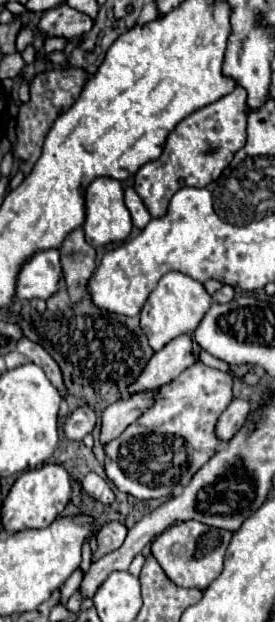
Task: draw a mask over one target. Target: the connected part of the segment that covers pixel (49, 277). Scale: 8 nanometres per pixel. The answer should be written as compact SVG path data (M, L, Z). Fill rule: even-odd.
M46 250L34 254L18 274L18 296L32 300L42 298L48 300L56 290L60 280L64 278L64 270L60 264L58 250Z

